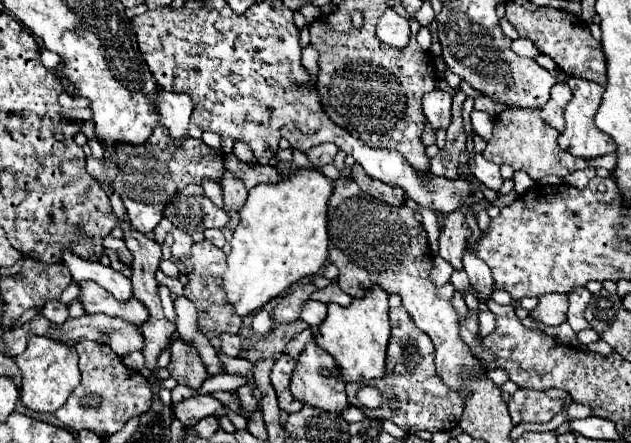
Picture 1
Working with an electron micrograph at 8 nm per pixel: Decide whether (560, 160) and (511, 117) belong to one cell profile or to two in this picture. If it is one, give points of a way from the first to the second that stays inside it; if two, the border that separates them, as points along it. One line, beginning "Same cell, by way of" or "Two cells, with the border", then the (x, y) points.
Same cell, by way of (530, 146)

